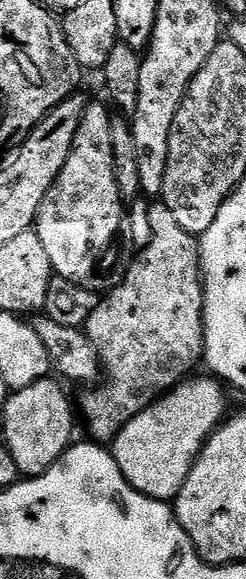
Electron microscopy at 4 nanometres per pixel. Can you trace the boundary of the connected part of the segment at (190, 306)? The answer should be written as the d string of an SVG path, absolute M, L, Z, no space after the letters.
M156 200L151 203L148 215L150 216L150 244L146 244L139 251L140 255L133 260L128 266L128 271L124 274L124 279L117 281L107 294L103 295L97 301L96 306L90 312L86 323L86 333L88 339L92 342L94 348L100 357L100 365L102 367L102 384L95 388L88 388L84 395L81 396L80 402L78 398L78 414L84 417L84 426L88 429L87 437L96 444L110 444L118 436L118 432L122 432L122 428L126 428L126 424L130 424L130 420L134 420L134 416L138 416L138 412L142 412L152 402L156 401L161 394L168 393L172 387L177 386L179 382L183 382L185 378L193 373L192 370L202 362L204 352L204 292L202 287L202 279L200 276L200 243L197 235L186 232L182 228L178 228L178 220L174 220L174 214L170 212L170 208L166 208L163 201Z

